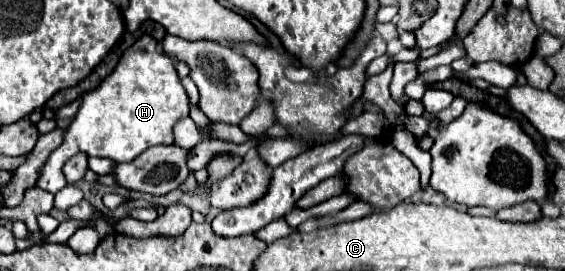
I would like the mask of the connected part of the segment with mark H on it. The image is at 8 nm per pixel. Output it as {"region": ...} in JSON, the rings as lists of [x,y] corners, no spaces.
{"region":[[[150,35],[138,39],[124,51],[116,69],[90,93],[82,95],[82,105],[66,129],[64,143],[50,153],[40,167],[36,187],[56,193],[60,189],[64,163],[84,151],[90,157],[110,157],[118,163],[132,161],[152,145],[174,143],[174,125],[188,117],[190,101],[172,65],[158,41]]]}

